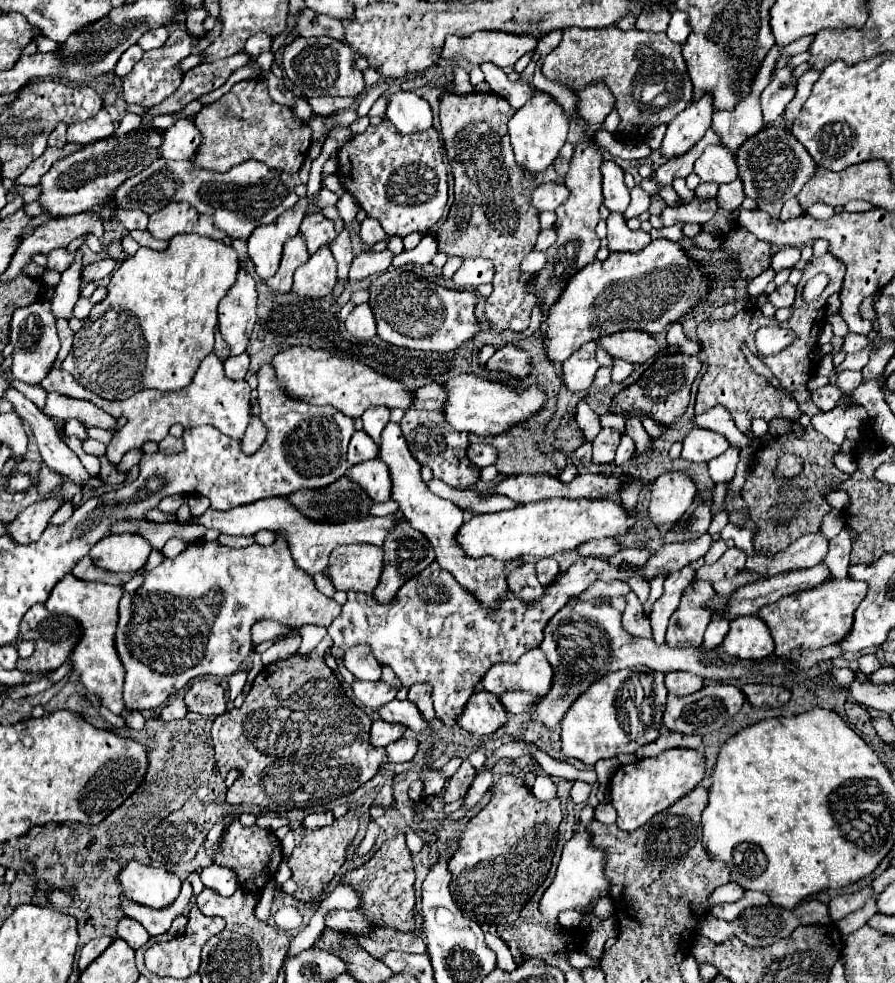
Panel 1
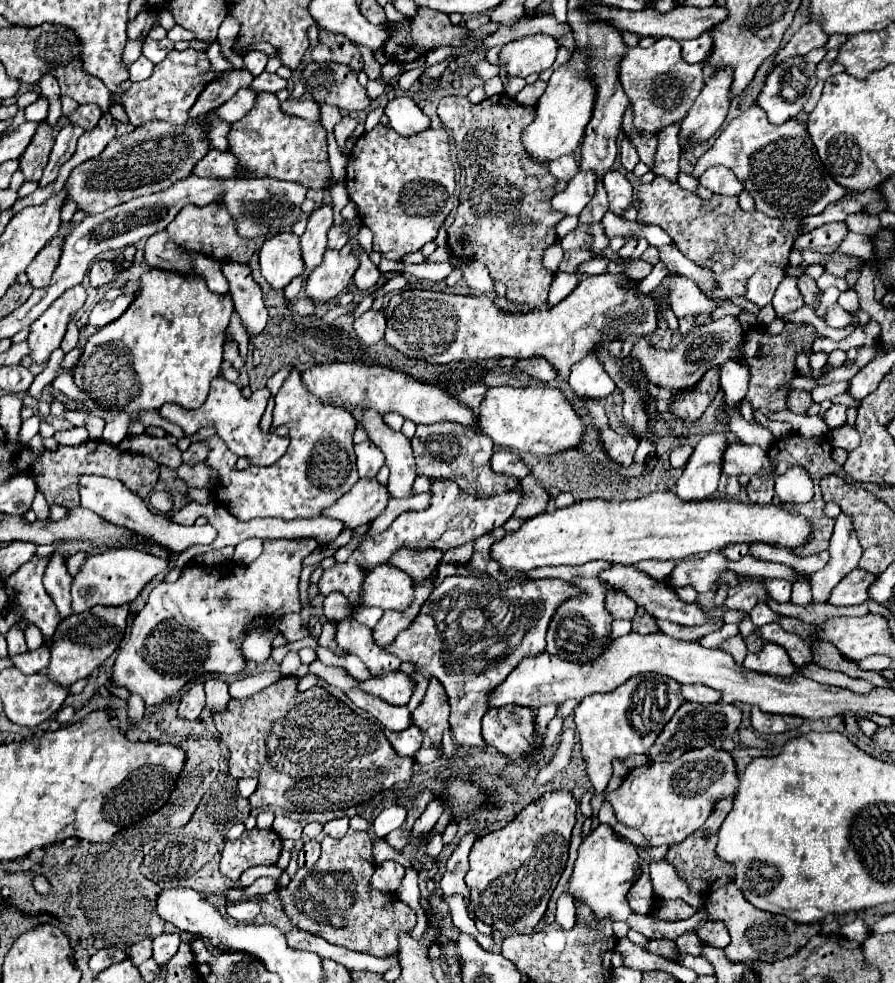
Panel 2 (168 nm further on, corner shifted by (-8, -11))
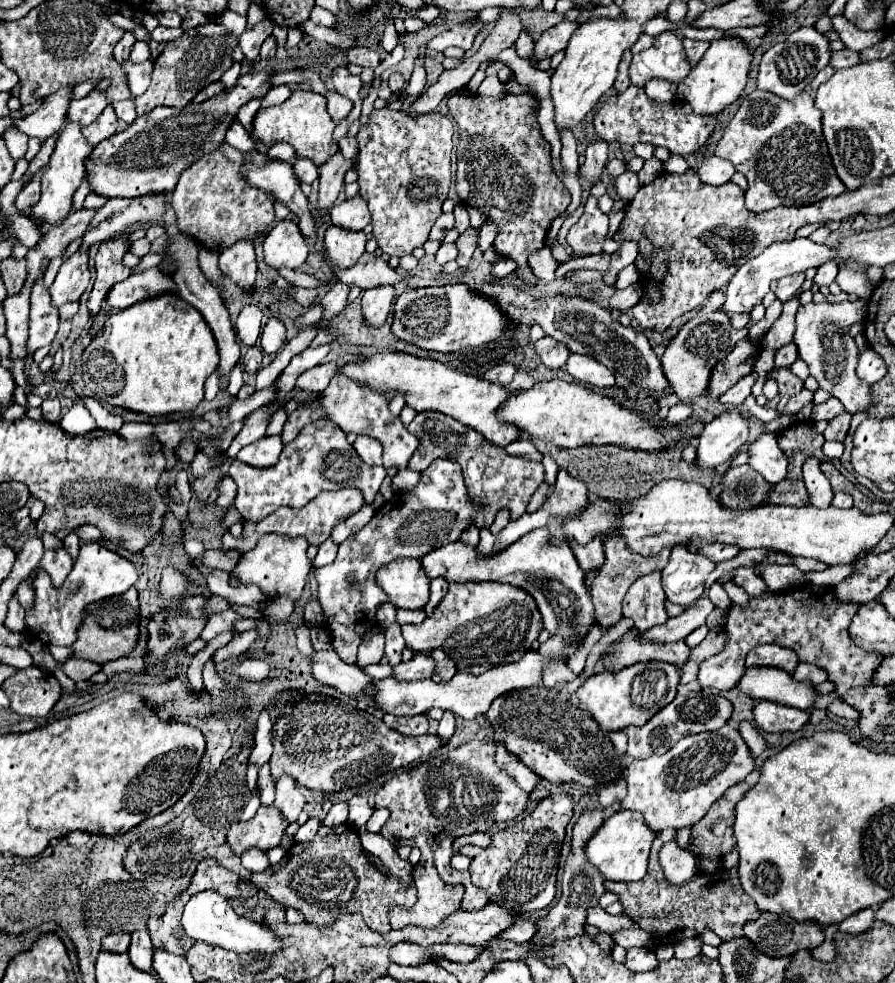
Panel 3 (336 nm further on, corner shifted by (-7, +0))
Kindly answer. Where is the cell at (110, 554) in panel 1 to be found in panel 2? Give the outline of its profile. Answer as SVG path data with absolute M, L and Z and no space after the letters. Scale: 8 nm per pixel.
M121 548L121 550L109 550L103 554L93 554L85 558L85 564L77 572L71 584L71 598L73 598L73 612L85 612L93 606L121 606L129 604L137 598L137 594L143 590L143 586L157 576L159 572L170 569L169 562L163 558L157 558L153 554L147 554L143 550L133 548Z

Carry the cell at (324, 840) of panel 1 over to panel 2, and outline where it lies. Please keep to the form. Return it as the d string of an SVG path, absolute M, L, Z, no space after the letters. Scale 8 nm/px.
M349 828L343 838L325 836L317 864L311 870L299 868L287 888L279 890L283 912L293 926L321 936L329 944L379 958L389 956L399 950L399 934L415 928L417 916L395 892L371 888L373 872L375 862L371 858L371 838L367 832Z

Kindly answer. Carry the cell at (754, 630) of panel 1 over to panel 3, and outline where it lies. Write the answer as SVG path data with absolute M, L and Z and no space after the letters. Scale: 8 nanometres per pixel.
M760 645L748 653L746 665L780 667L788 673L794 673L794 669L798 665L798 657L796 657L796 653L792 653L792 649L784 649L780 645Z

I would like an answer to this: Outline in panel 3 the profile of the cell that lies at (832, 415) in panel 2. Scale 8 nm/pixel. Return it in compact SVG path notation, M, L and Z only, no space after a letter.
M830 397L826 403L820 403L820 405L814 405L812 409L812 421L820 421L820 419L834 419L836 415L840 415L844 411L844 407L840 405L840 401L836 401L834 397Z

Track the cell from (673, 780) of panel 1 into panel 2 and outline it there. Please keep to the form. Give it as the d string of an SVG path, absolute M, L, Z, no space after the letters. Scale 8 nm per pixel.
M715 746L695 748L679 760L645 764L627 774L623 784L609 792L605 800L613 806L615 816L629 828L637 828L651 846L677 844L699 830L709 818L715 802L729 798L739 788L735 760L729 752Z

